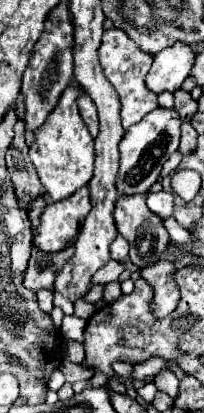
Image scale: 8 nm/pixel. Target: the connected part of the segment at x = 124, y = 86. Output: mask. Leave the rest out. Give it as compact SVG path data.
M111 28L103 32L103 42L99 46L99 62L103 68L105 78L113 84L113 88L119 94L121 100L121 122L127 130L131 124L137 124L145 114L157 108L157 94L145 90L145 76L149 72L149 64L153 62L153 56L137 50L137 46L125 36L123 30Z

